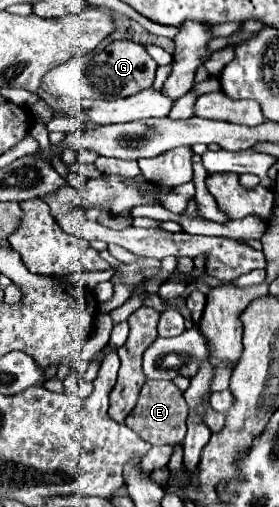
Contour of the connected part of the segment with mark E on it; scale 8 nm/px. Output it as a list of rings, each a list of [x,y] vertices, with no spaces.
[[[146,381],[138,403],[124,419],[124,425],[136,431],[144,441],[152,445],[166,445],[166,443],[178,443],[184,439],[186,417],[188,417],[188,405],[184,403],[182,391],[172,381]]]

